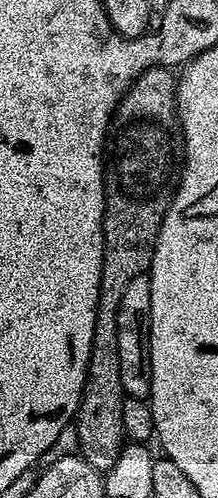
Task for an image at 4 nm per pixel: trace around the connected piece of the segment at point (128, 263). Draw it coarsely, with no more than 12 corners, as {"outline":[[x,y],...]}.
{"outline":[[145,71],[105,143],[101,284],[73,419],[100,472],[125,445],[117,308],[179,187],[176,75]]}

